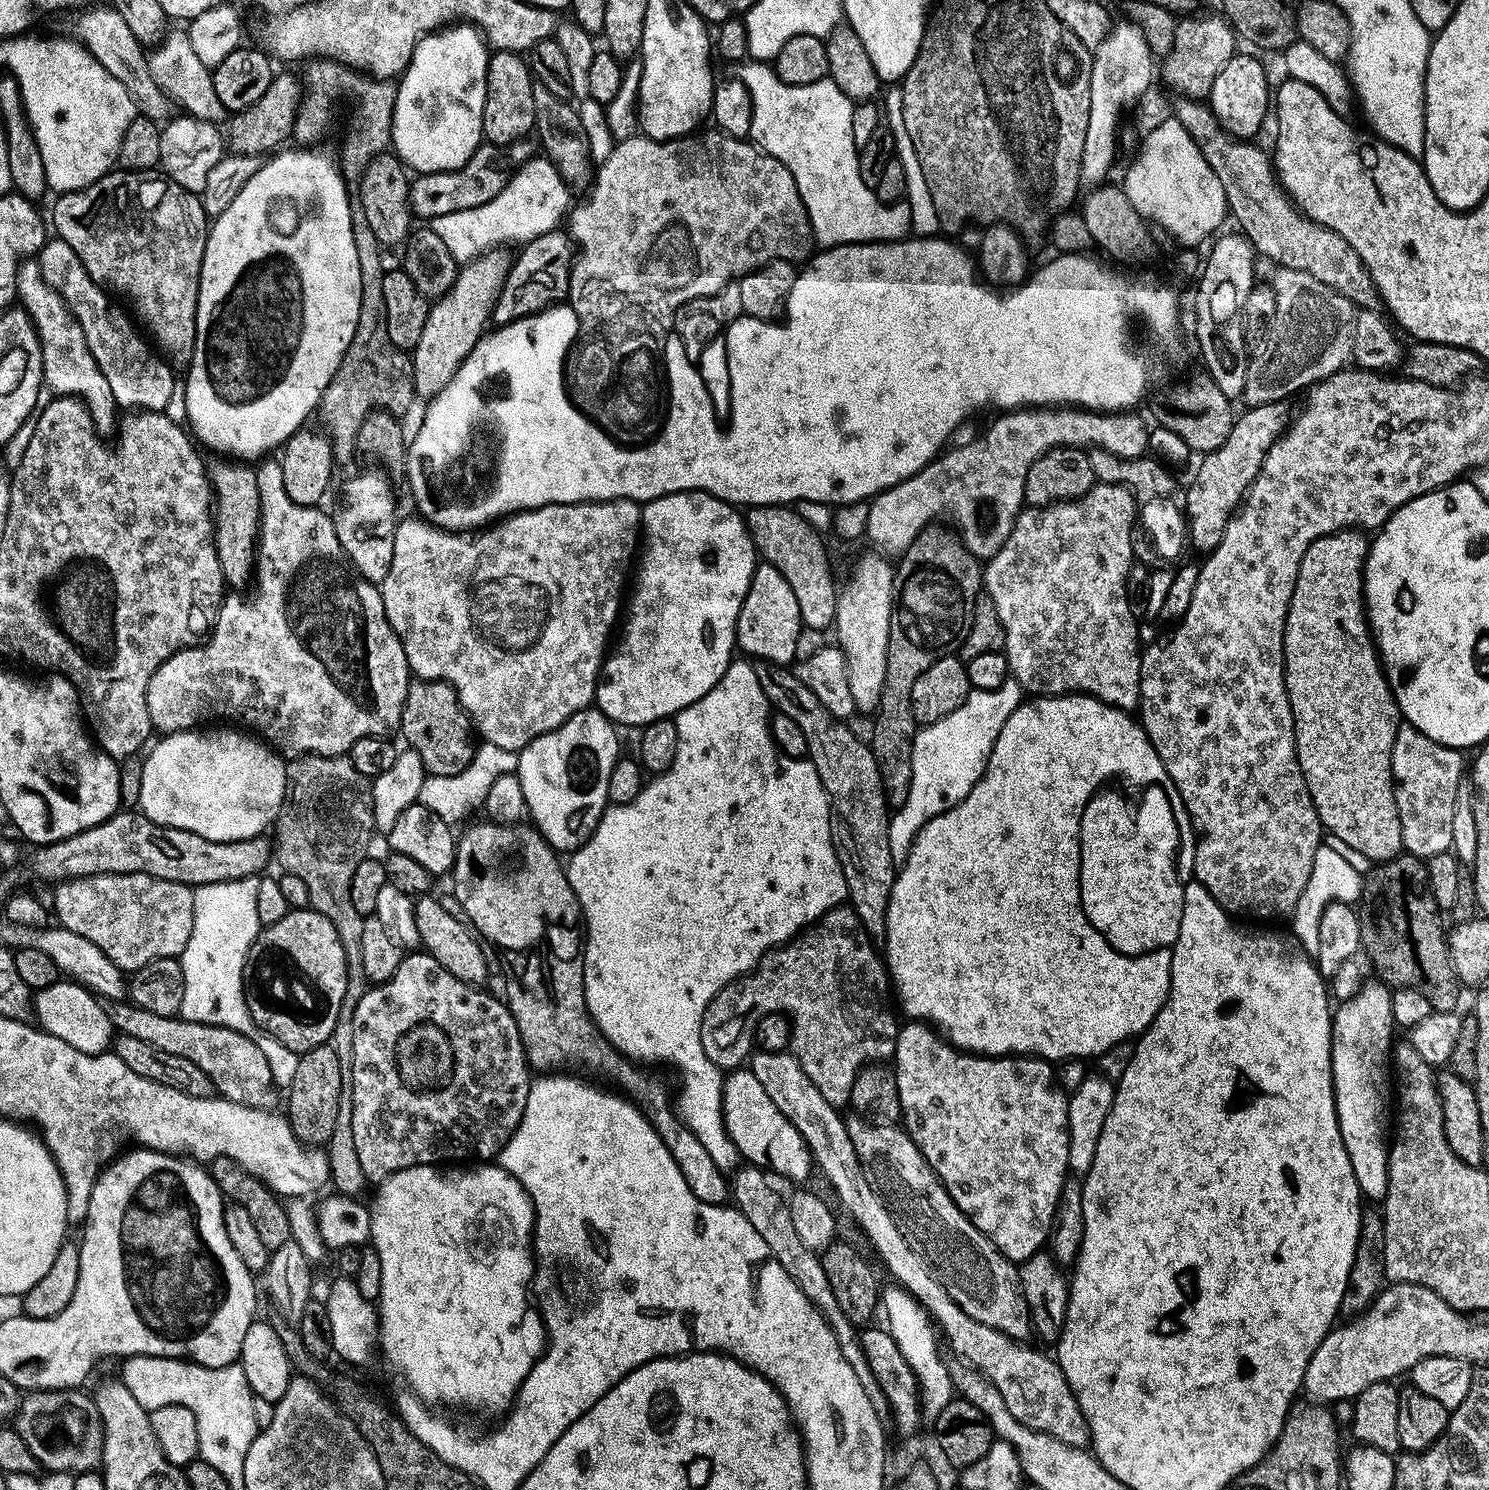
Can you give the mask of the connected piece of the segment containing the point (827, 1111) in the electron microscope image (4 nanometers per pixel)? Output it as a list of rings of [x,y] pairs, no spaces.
[[[756,1050],[750,1056],[750,1070],[754,1074],[754,1078],[758,1078],[758,1082],[762,1082],[762,1090],[766,1090],[766,1094],[770,1094],[770,1102],[774,1102],[774,1106],[778,1106],[778,1110],[782,1110],[782,1114],[795,1126],[798,1134],[802,1134],[802,1138],[807,1142],[809,1150],[812,1151],[812,1158],[818,1172],[821,1172],[828,1179],[829,1184],[840,1198],[841,1204],[856,1219],[861,1230],[868,1235],[869,1242],[872,1243],[873,1248],[880,1255],[889,1272],[895,1277],[893,1279],[911,1293],[917,1302],[923,1305],[924,1309],[928,1311],[939,1326],[943,1337],[948,1338],[951,1348],[958,1355],[963,1356],[960,1358],[965,1363],[968,1363],[991,1381],[1002,1398],[1004,1398],[1008,1412],[1011,1412],[1016,1420],[1038,1432],[1047,1433],[1068,1445],[1085,1447],[1091,1439],[1088,1423],[1085,1421],[1085,1415],[1082,1414],[1081,1407],[1078,1406],[1072,1388],[1066,1382],[1065,1375],[1062,1374],[1060,1365],[1056,1363],[1053,1357],[1049,1355],[1047,1357],[1040,1351],[1028,1347],[1030,1345],[1027,1343],[1010,1339],[1008,1335],[1002,1334],[1001,1331],[994,1330],[993,1327],[986,1326],[982,1322],[978,1322],[977,1319],[970,1318],[950,1298],[949,1292],[936,1279],[931,1266],[914,1251],[910,1246],[910,1242],[906,1242],[906,1238],[902,1238],[902,1234],[898,1230],[894,1218],[888,1213],[888,1208],[884,1204],[882,1197],[876,1193],[874,1186],[870,1186],[870,1182],[866,1182],[866,1174],[862,1174],[862,1166],[858,1162],[858,1154],[854,1150],[854,1142],[848,1133],[845,1117],[843,1115],[840,1117],[841,1113],[833,1104],[826,1102],[826,1098],[822,1098],[818,1086],[814,1086],[814,1082],[810,1082],[810,1078],[806,1078],[806,1070],[802,1070],[798,1058],[794,1058],[791,1051],[788,1050],[783,1052]]]

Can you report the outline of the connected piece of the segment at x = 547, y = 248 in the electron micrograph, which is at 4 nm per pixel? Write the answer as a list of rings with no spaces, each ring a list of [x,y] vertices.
[[[564,230],[547,232],[523,245],[519,249],[520,257],[511,261],[508,277],[492,311],[491,323],[499,326],[533,316],[551,306],[560,295],[566,294],[566,286],[574,280],[572,248],[574,249],[573,241]]]

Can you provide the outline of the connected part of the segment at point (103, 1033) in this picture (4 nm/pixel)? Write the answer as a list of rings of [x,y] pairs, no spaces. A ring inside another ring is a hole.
[[[61,978],[55,984],[39,989],[34,996],[34,1020],[44,1031],[52,1036],[65,1040],[74,1050],[82,1050],[82,1054],[94,1054],[109,1051],[114,1044],[114,1029],[106,1011],[99,1005],[98,999],[82,984],[77,984],[68,978]]]

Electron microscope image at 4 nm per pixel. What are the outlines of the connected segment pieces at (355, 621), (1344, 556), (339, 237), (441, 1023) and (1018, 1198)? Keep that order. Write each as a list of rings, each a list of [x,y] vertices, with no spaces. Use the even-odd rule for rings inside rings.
[[[268,458],[263,461],[261,468],[255,469],[256,485],[258,486],[258,498],[260,499],[260,523],[258,527],[258,543],[256,546],[256,554],[254,557],[254,584],[256,580],[256,589],[252,592],[252,597],[247,600],[244,596],[232,596],[232,594],[225,595],[224,599],[220,601],[219,608],[216,609],[216,619],[212,621],[212,631],[208,633],[206,639],[191,647],[183,648],[180,652],[175,652],[170,659],[162,662],[162,666],[158,666],[158,670],[150,678],[150,686],[146,690],[146,710],[150,714],[150,722],[153,729],[160,734],[171,734],[174,732],[186,732],[195,729],[197,726],[204,726],[207,720],[229,720],[229,725],[240,726],[244,723],[245,729],[251,730],[263,743],[271,746],[281,757],[284,758],[299,758],[305,754],[315,754],[318,756],[344,756],[348,754],[352,748],[352,744],[358,742],[364,736],[387,737],[388,731],[399,729],[400,719],[402,718],[402,710],[406,702],[406,694],[408,693],[408,685],[410,683],[410,673],[408,671],[408,663],[406,662],[406,654],[402,650],[402,642],[398,638],[398,634],[394,634],[394,630],[390,626],[390,622],[386,618],[386,610],[382,602],[382,594],[379,587],[371,580],[365,580],[363,576],[357,574],[351,567],[349,567],[348,556],[342,550],[342,546],[338,542],[338,534],[334,530],[334,522],[331,515],[327,511],[323,512],[323,507],[313,506],[311,504],[299,504],[294,502],[286,490],[282,486],[282,466],[279,459]]]
[[[1344,528],[1341,532],[1331,532],[1322,538],[1318,538],[1309,546],[1306,554],[1302,554],[1302,562],[1298,566],[1298,578],[1294,582],[1294,590],[1290,598],[1290,606],[1286,614],[1286,626],[1284,627],[1284,681],[1294,718],[1298,766],[1302,770],[1302,778],[1306,778],[1306,786],[1310,790],[1310,798],[1318,810],[1321,825],[1331,835],[1342,838],[1342,842],[1347,842],[1350,846],[1354,846],[1354,850],[1359,850],[1364,855],[1365,861],[1383,862],[1395,860],[1404,852],[1402,822],[1398,818],[1398,806],[1392,785],[1392,747],[1394,746],[1394,738],[1400,729],[1402,717],[1400,707],[1396,705],[1396,696],[1388,684],[1388,677],[1384,675],[1384,665],[1379,652],[1376,651],[1376,641],[1372,639],[1372,630],[1368,626],[1368,614],[1364,607],[1364,564],[1368,560],[1368,549],[1370,547],[1369,537],[1364,536],[1367,535],[1363,531],[1355,528]]]
[[[292,146],[289,152],[284,151],[277,151],[271,158],[265,159],[258,172],[238,191],[234,202],[211,221],[206,254],[202,258],[194,358],[186,369],[188,380],[183,381],[187,423],[196,427],[194,436],[201,445],[204,443],[208,448],[217,448],[220,454],[227,454],[232,458],[267,457],[284,445],[295,432],[305,427],[307,420],[304,419],[311,412],[313,415],[317,411],[320,396],[326,390],[330,378],[334,378],[342,362],[342,354],[346,354],[346,346],[350,346],[350,338],[354,338],[354,330],[358,326],[358,310],[362,302],[362,270],[358,270],[358,250],[354,250],[353,201],[348,200],[350,188],[341,165],[333,157],[332,161],[326,153],[316,152],[320,150]]]
[[[412,950],[401,955],[400,965],[390,979],[372,984],[362,994],[354,1010],[352,1067],[356,1080],[350,1111],[352,1141],[365,1181],[379,1182],[407,1168],[440,1166],[445,1162],[488,1162],[499,1157],[514,1130],[518,1130],[526,1110],[528,1091],[532,1089],[524,1043],[507,1003],[501,997],[499,1000],[480,991],[484,990],[454,978],[454,974],[447,972],[427,952]],[[418,1019],[444,1030],[456,1052],[453,1072],[446,1086],[428,1093],[409,1089],[400,1077],[395,1060],[395,1050],[403,1034]]]
[[[908,1022],[901,1027],[896,1036],[896,1054],[894,1057],[898,1098],[901,1100],[903,1127],[912,1141],[922,1150],[926,1162],[936,1171],[937,1178],[944,1183],[950,1198],[974,1222],[974,1226],[1007,1260],[1023,1262],[1029,1260],[1035,1252],[1041,1251],[1049,1243],[1052,1235],[1052,1223],[1062,1194],[1062,1186],[1069,1179],[1068,1166],[1068,1096],[1060,1083],[1056,1081],[1056,1068],[1049,1061],[1034,1056],[1013,1054],[1010,1056],[978,1056],[974,1052],[962,1052],[948,1043],[935,1028],[923,1022]]]

